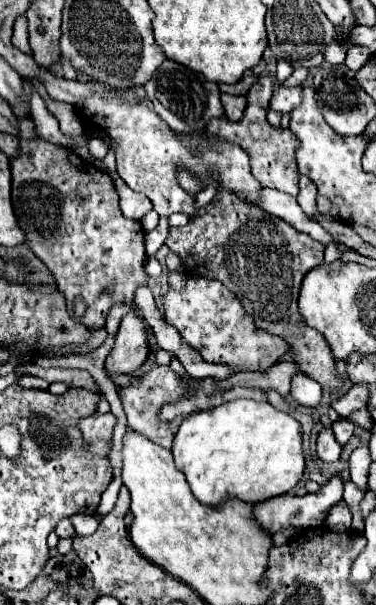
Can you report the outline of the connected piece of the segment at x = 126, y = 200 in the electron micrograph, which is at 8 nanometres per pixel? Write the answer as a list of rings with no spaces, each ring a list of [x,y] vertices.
[[[109,173],[109,175],[111,175],[111,181],[115,183],[115,189],[119,193],[119,205],[121,205],[121,211],[127,219],[137,219],[139,221],[145,213],[149,213],[153,209],[151,201],[143,193],[137,193],[137,191],[129,189],[117,173]]]

